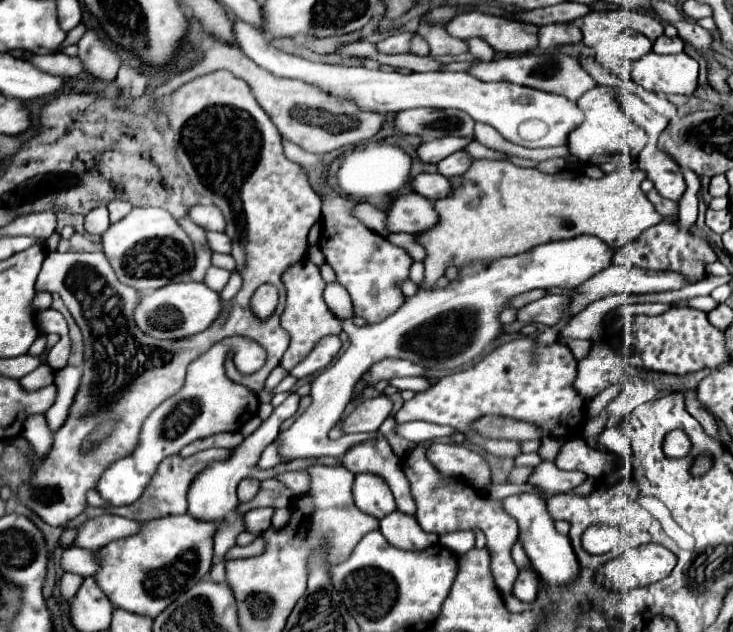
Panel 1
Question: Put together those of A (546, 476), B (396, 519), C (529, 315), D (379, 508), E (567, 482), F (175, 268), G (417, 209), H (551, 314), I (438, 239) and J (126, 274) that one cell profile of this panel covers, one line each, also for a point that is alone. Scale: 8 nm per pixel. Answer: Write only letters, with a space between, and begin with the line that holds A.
A E
B
C H
D
F J
G
I

